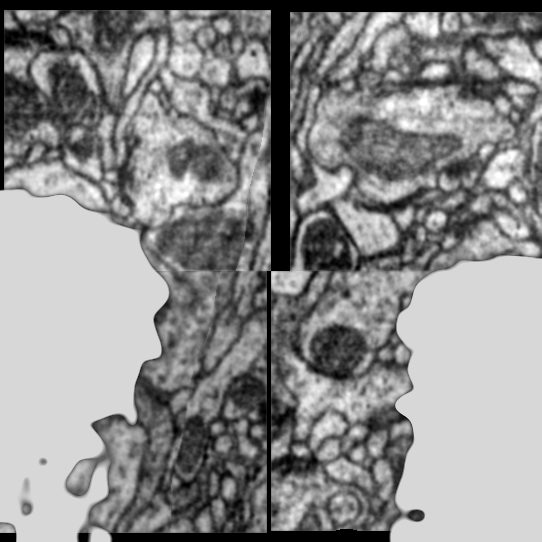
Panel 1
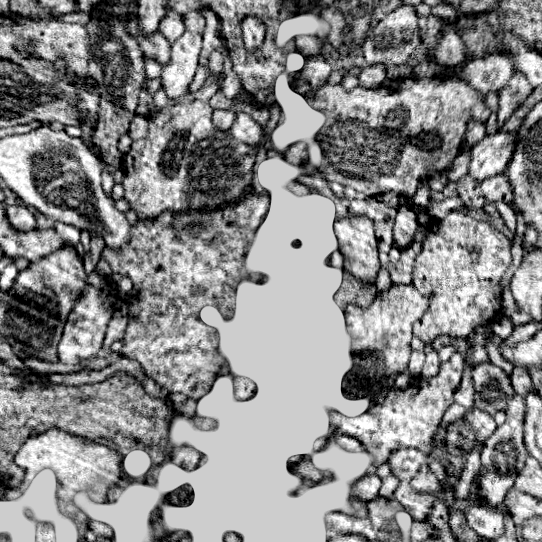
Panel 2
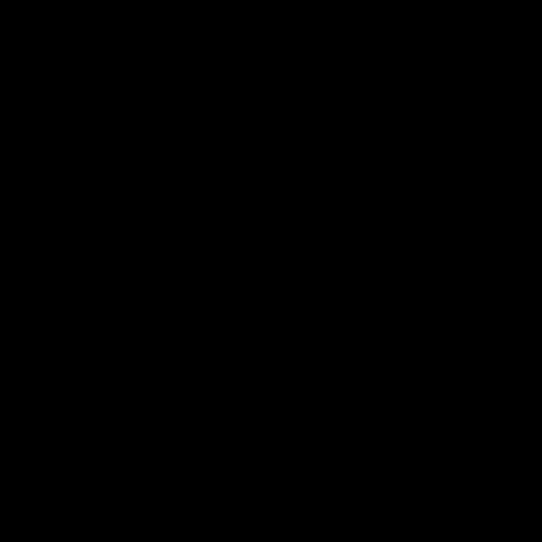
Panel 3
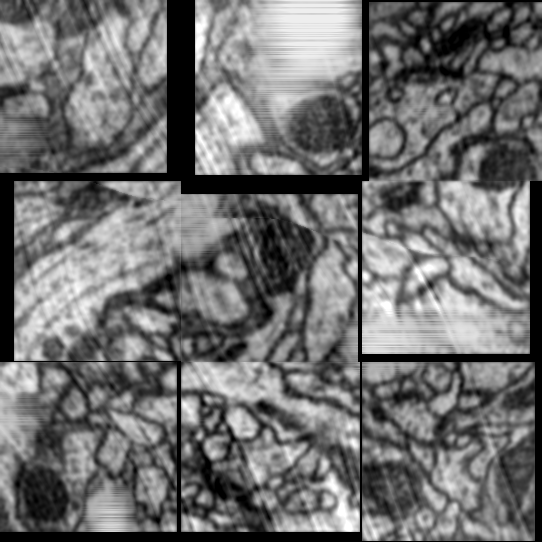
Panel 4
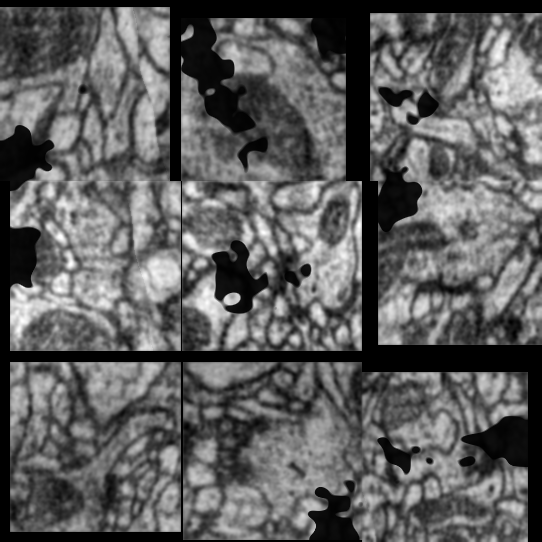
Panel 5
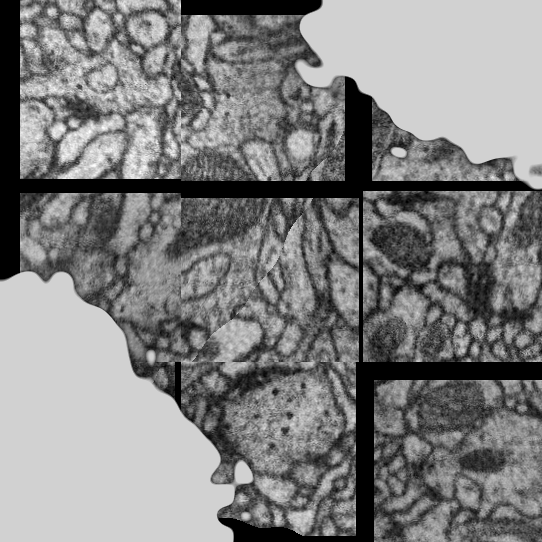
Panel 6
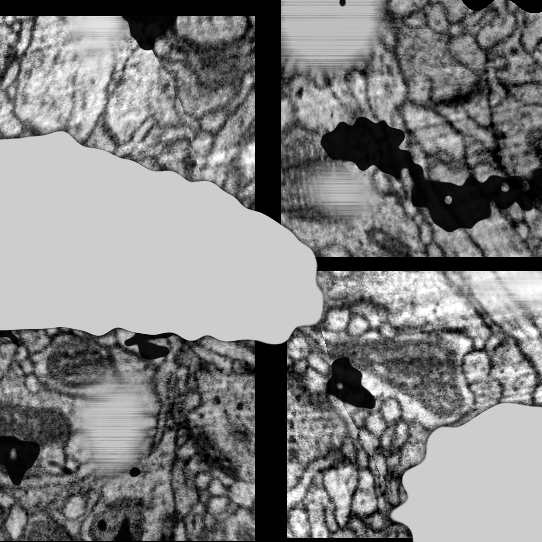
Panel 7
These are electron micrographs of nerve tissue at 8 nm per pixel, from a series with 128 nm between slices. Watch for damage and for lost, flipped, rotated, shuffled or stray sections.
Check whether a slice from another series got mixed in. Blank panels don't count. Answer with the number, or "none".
4

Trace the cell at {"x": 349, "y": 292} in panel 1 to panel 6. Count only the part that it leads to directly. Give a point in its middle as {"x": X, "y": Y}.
{"x": 392, "y": 334}

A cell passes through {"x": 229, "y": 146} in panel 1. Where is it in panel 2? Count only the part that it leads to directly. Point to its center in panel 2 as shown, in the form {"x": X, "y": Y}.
{"x": 224, "y": 119}

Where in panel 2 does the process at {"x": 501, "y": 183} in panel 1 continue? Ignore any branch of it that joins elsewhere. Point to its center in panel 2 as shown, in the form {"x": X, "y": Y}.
{"x": 492, "y": 156}

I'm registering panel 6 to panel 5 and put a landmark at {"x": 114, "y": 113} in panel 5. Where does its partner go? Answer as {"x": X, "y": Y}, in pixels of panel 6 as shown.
{"x": 308, "y": 264}

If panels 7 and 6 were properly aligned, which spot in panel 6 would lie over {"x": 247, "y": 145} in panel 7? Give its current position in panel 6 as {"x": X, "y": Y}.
{"x": 246, "y": 134}

